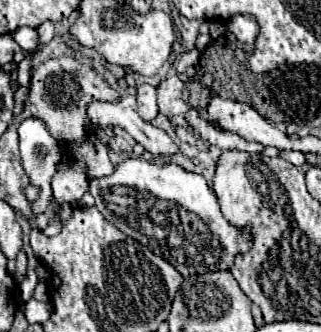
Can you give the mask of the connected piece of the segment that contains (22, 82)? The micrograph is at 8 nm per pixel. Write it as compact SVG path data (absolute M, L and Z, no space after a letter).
M30 59L18 63L18 85L30 89Z

